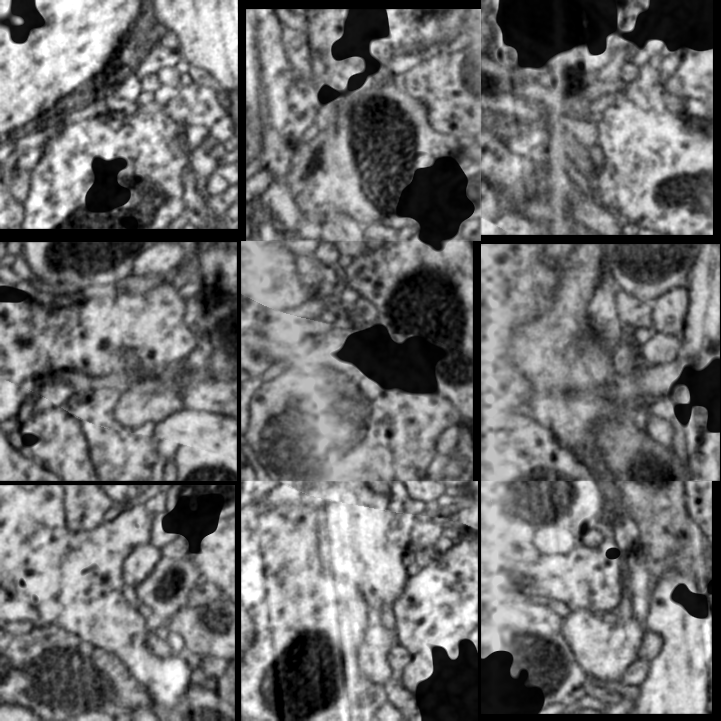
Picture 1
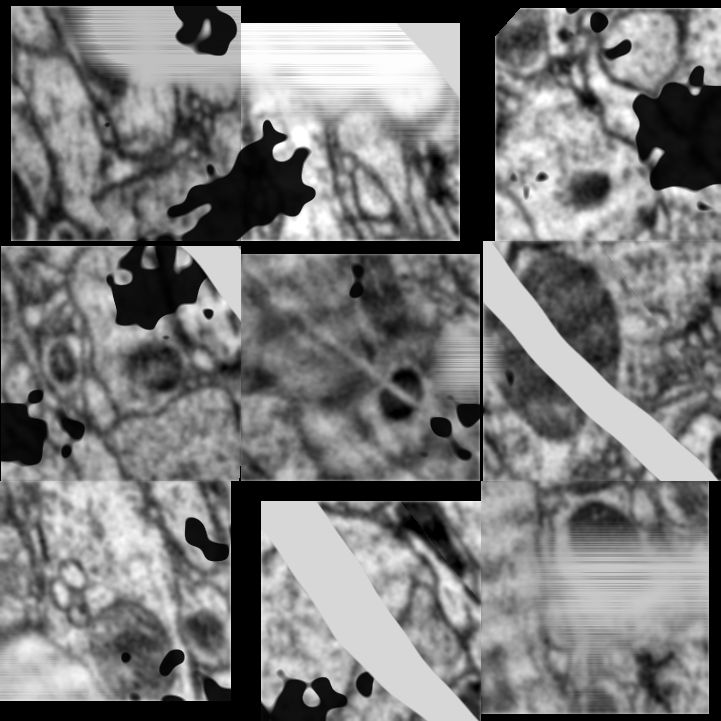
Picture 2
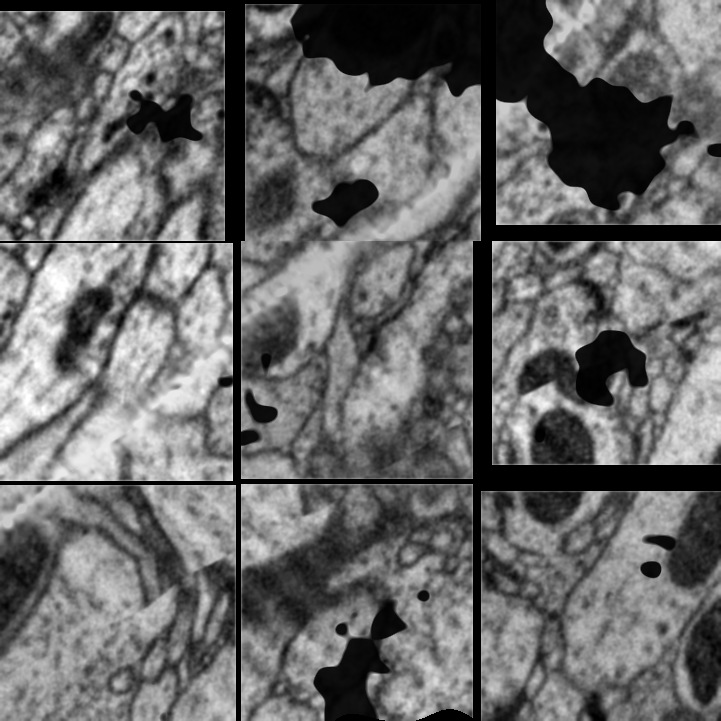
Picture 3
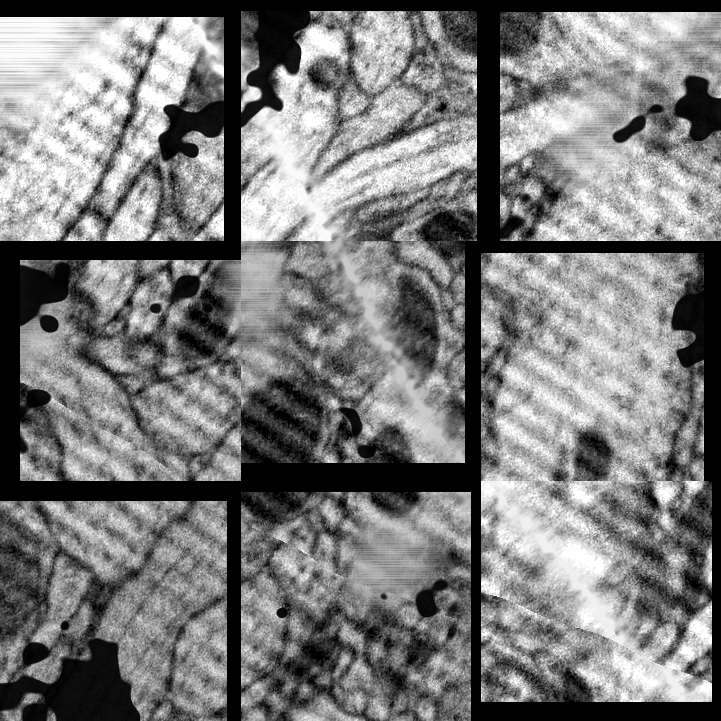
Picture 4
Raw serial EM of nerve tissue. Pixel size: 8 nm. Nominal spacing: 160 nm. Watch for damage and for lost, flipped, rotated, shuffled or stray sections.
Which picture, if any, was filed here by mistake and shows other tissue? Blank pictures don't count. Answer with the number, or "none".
1

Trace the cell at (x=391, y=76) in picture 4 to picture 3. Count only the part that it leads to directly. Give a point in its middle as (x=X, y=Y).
(x=464, y=110)

